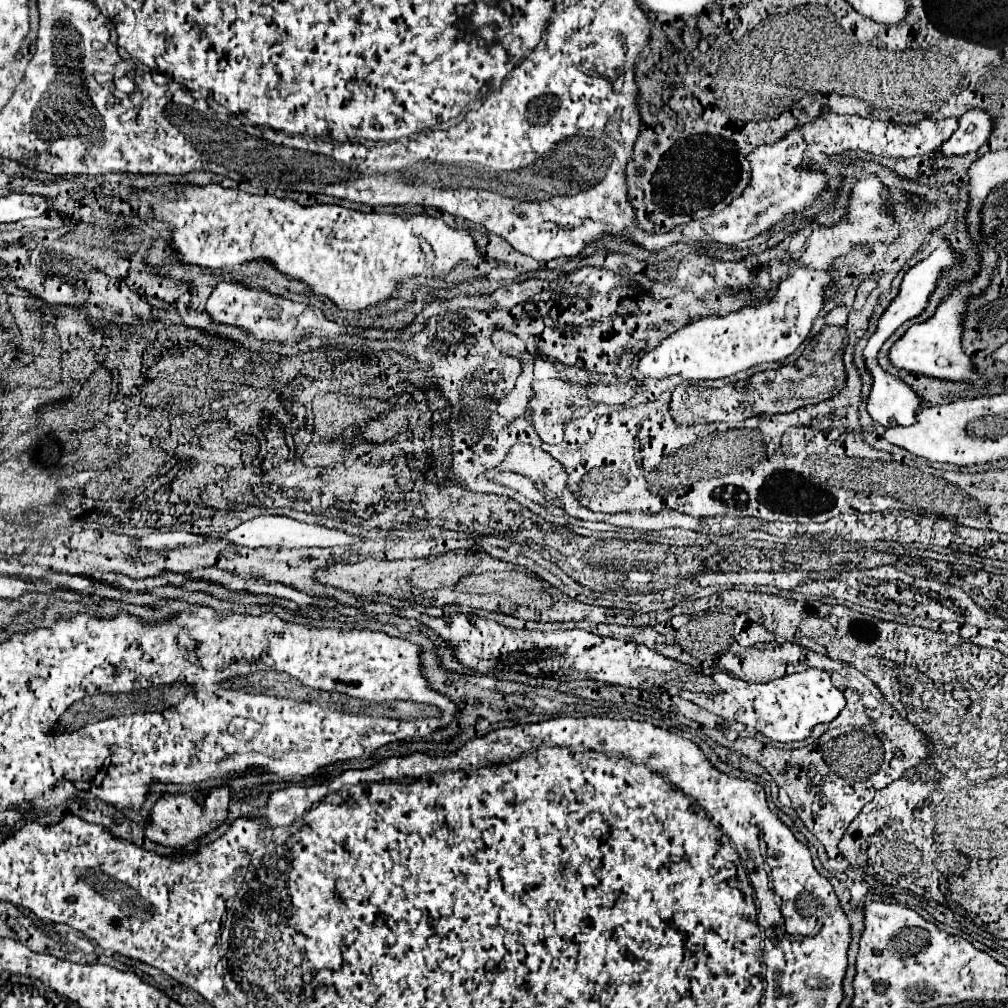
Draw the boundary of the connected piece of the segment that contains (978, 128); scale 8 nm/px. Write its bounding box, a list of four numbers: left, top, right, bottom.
[938,110,992,158]

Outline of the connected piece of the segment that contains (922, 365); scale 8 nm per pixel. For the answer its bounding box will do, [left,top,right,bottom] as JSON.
[890,292,982,382]

